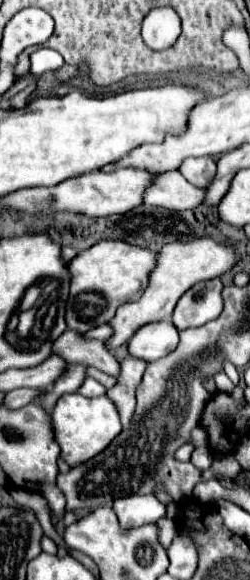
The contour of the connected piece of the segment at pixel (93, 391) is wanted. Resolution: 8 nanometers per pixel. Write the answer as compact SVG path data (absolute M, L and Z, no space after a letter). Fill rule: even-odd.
M86 378L84 384L82 384L82 388L80 388L78 392L80 392L82 396L92 398L92 396L102 396L102 394L106 392L106 388L104 388L100 382L96 382L94 378Z

